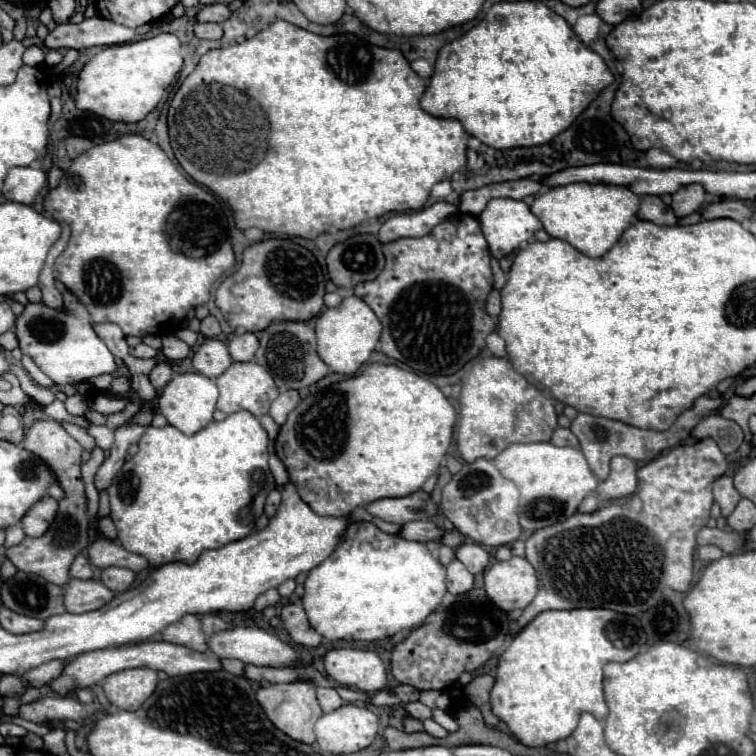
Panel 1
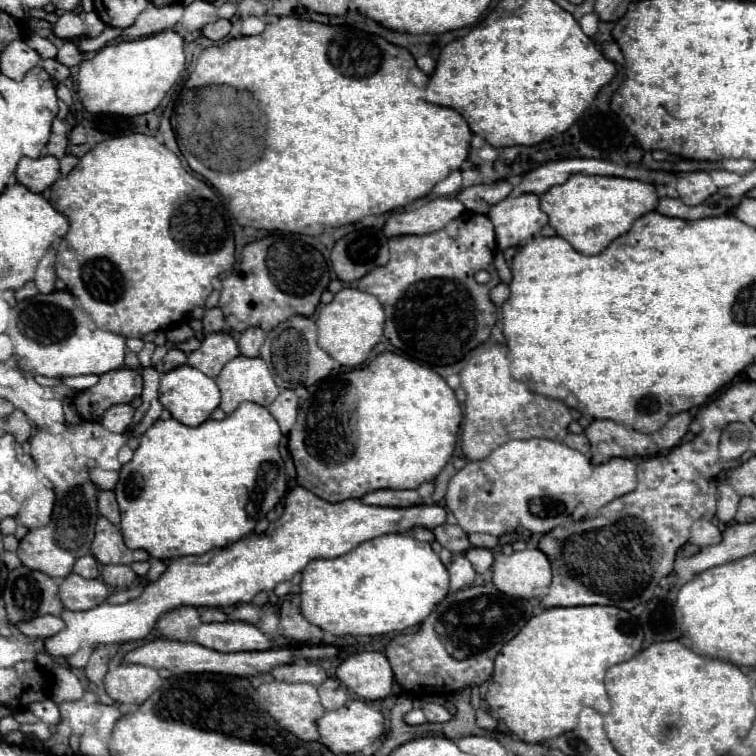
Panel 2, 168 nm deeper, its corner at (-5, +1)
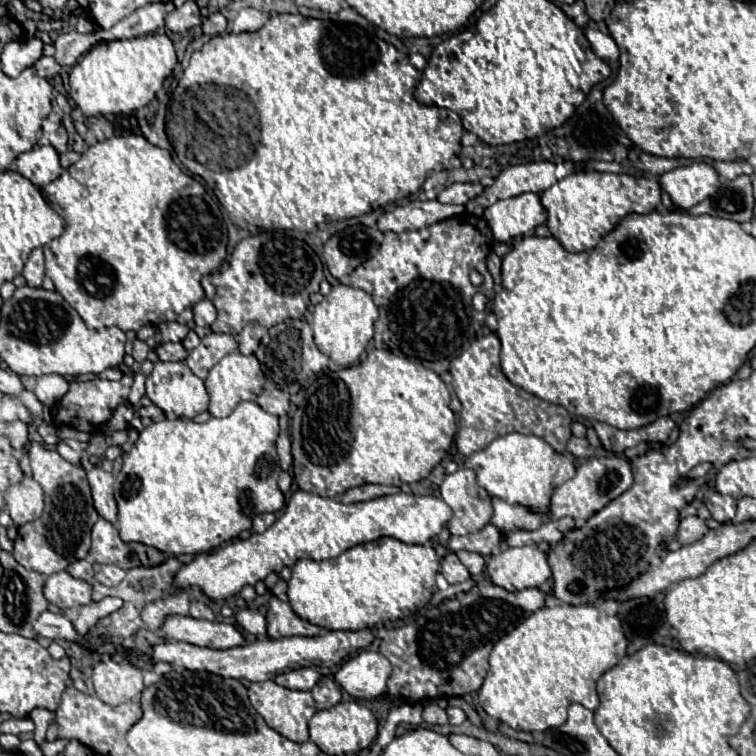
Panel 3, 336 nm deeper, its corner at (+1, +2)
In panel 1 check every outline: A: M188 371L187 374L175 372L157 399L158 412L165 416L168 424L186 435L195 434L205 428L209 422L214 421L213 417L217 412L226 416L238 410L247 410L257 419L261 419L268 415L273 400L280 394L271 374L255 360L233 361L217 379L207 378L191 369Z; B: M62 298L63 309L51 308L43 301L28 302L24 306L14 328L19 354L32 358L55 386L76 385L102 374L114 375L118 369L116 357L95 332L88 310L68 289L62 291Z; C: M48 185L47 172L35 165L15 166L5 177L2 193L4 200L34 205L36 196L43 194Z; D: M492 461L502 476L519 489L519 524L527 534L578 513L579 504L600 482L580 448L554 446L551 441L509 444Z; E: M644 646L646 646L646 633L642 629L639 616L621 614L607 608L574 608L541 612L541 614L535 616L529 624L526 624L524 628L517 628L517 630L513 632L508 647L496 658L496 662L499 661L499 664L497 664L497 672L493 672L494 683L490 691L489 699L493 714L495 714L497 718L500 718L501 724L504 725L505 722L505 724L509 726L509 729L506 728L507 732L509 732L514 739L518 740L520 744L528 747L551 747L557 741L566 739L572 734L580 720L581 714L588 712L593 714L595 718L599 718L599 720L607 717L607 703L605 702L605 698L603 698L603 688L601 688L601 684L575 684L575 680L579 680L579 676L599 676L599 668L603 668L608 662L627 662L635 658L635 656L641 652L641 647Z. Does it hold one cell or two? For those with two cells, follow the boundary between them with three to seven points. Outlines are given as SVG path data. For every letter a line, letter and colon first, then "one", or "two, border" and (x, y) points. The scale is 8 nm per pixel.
A: two, border (215, 379), (214, 382), (218, 389), (215, 402), (217, 411)
B: one
C: one
D: one
E: one

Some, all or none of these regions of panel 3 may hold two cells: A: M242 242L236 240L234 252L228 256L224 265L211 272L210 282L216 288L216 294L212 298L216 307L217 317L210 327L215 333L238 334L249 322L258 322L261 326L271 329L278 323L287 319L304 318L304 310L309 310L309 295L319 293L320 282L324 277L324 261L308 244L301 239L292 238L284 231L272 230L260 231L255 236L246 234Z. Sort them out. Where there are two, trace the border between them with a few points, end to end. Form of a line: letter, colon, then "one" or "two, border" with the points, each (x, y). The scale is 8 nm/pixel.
A: one

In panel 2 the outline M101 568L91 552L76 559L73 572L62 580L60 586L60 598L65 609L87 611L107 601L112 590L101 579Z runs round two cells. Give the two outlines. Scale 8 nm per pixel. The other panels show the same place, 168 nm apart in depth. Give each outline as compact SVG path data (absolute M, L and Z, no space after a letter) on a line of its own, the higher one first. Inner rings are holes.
M88 552L86 555L82 555L79 559L76 559L73 566L73 572L82 575L82 577L96 578L101 576L101 564L94 557L94 554Z
M72 572L60 586L60 598L65 609L87 611L107 601L112 593L101 577L87 578Z

